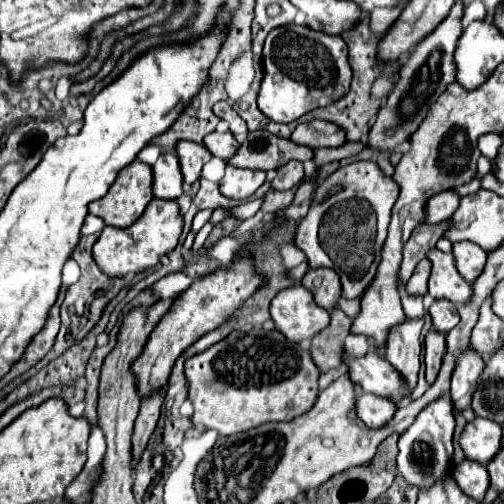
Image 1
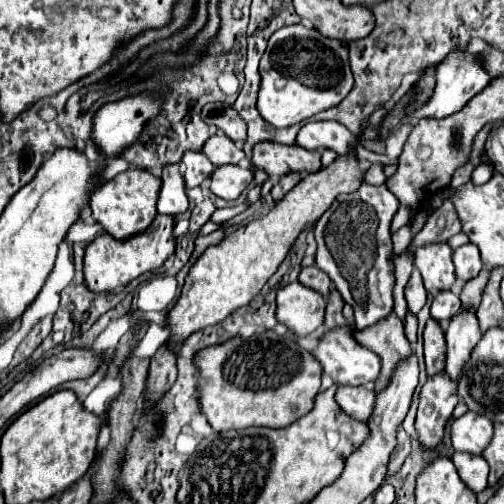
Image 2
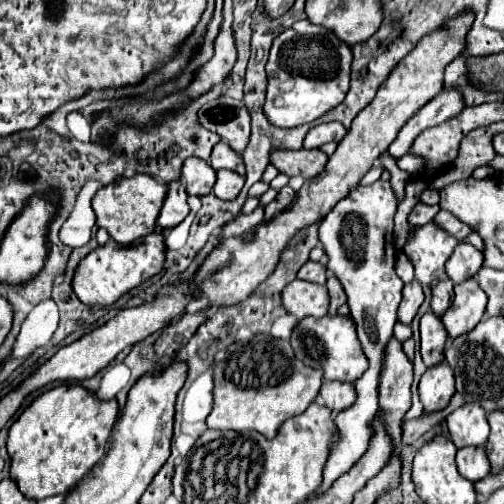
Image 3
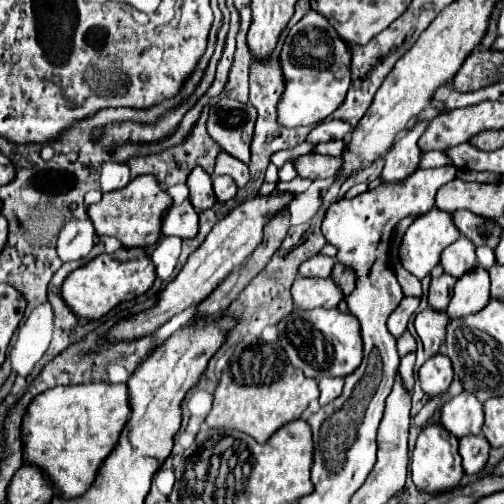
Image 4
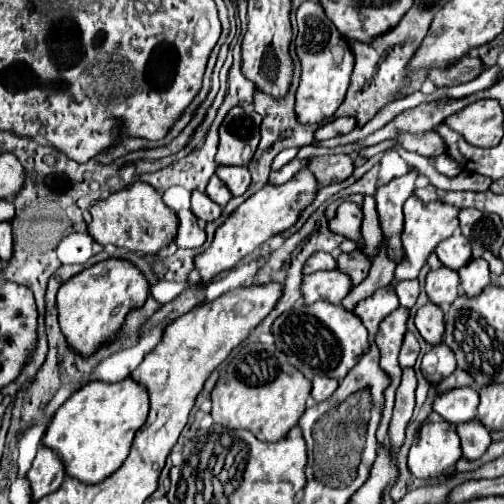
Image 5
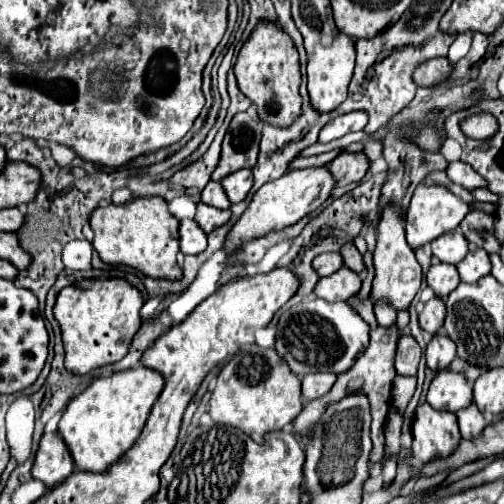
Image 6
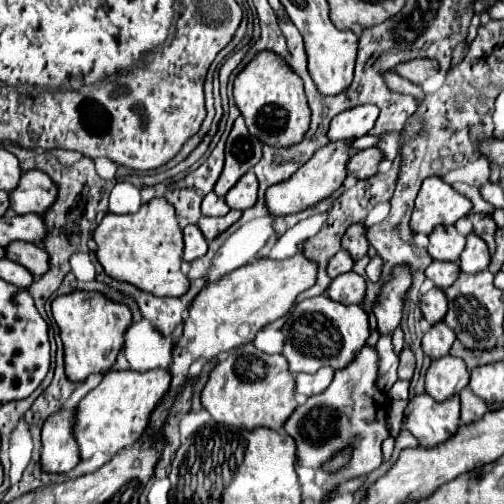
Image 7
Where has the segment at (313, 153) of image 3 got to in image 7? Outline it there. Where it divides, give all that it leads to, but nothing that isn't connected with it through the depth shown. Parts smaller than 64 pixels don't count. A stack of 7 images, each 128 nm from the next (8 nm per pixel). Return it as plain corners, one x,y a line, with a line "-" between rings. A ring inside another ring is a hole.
368,148
368,150
360,150
354,156
350,156
348,160
348,174
360,178
370,178
376,174
376,166
382,160
382,152
378,148

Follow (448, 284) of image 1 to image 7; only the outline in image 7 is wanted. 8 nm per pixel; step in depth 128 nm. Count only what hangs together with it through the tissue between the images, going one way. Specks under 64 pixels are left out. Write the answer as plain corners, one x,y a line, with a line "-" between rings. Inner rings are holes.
438,176
426,178
416,196
416,206
410,220
414,234
430,234
436,226
456,224
470,212
470,200
442,182

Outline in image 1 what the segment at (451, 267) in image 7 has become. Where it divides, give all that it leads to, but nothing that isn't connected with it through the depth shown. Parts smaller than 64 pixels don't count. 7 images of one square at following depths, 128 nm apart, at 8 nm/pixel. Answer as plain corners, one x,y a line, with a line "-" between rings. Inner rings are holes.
436,300
430,308
428,308
428,314
432,318
432,326
438,330
438,332
450,332
460,316
458,316
458,308
454,304
450,304
448,300

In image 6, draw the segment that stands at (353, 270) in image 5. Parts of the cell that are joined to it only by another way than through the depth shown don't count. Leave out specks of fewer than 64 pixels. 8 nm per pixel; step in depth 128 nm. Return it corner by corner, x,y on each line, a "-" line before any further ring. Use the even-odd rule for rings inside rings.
352,242
344,244
344,248
340,250
340,254
342,254
342,258
344,258
344,264
346,264
350,270
354,270
356,274
360,274
360,272
364,270
364,260
362,260
362,254
354,248
354,244
352,244

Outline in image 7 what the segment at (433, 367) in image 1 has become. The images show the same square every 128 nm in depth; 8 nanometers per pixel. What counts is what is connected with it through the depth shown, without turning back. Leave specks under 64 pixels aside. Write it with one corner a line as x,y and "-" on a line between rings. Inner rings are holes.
432,288
428,294
424,294
420,298
420,310
422,310
422,316
428,320
428,324
442,322
444,320
444,312
448,310
444,292
438,290
438,288

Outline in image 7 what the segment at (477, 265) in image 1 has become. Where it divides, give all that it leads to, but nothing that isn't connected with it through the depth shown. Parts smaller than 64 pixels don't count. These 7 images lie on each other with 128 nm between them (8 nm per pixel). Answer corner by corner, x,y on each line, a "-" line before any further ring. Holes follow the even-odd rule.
438,226
430,236
428,254
434,260
442,262
456,262
460,258
460,252
464,252
466,238
454,228
454,226

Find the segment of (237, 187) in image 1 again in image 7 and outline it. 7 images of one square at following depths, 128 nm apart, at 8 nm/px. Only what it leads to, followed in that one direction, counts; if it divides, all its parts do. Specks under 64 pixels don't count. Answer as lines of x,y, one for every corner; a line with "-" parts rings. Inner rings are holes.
214,192
204,196
204,200
202,200
202,214
204,216
224,216
224,214
228,214
228,210
230,208
228,208
226,200
216,196

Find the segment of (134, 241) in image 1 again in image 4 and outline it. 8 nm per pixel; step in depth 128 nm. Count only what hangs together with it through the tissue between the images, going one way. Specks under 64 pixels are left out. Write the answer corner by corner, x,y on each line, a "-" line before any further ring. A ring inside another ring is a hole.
132,248
132,260
120,260
120,250
114,254
100,254
94,260
86,262
74,270
62,286
62,296
70,310
78,316
102,318
108,310
124,300
132,300
138,294
144,294
156,280
156,266
144,248

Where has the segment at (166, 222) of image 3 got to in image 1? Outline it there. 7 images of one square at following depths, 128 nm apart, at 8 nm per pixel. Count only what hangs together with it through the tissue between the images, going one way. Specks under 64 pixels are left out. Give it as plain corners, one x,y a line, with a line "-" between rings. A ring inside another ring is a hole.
164,152
152,166
152,190
156,198
176,200
182,194
182,172
174,152

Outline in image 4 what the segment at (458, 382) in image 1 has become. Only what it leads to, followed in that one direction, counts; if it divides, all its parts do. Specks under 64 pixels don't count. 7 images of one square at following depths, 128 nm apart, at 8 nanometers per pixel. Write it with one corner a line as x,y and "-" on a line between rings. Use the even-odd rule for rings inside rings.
474,268
466,272
466,276
462,276
454,286
454,294
446,310
448,318
460,320
464,316
480,312
480,308
484,308
484,304
488,304
490,300
488,286
490,286
490,280
486,270

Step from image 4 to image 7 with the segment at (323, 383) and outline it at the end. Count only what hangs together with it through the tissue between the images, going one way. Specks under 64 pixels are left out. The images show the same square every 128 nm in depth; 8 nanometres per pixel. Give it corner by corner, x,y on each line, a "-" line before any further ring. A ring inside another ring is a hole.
320,368
314,374
304,374
302,372
302,374
296,376
296,392
306,394
306,396
320,394
320,392
324,392
330,386
332,376
334,376
332,368

